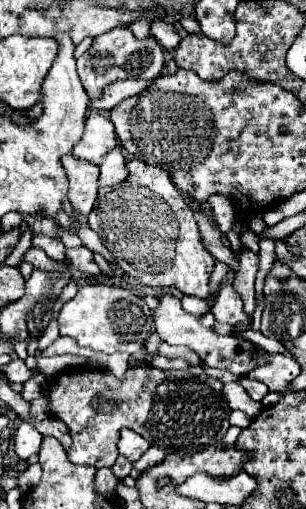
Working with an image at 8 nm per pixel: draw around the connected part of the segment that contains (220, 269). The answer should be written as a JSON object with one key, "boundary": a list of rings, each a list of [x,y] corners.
{"boundary":[[[217,262],[215,264],[215,270],[213,270],[213,276],[211,276],[211,282],[209,282],[209,286],[211,286],[211,298],[215,298],[217,296],[217,290],[219,290],[219,282],[225,278],[225,274],[229,272],[229,266],[225,266],[225,264],[221,264],[221,262]]]}

